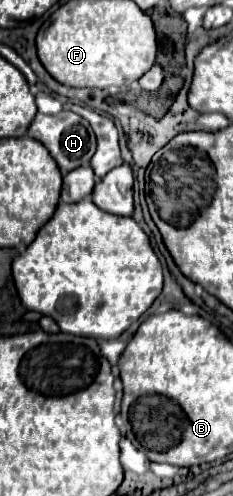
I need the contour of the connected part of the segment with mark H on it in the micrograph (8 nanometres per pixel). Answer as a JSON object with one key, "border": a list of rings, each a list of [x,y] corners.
{"border":[[[64,110],[56,116],[36,114],[28,134],[48,148],[52,158],[58,162],[62,174],[74,170],[74,168],[80,168],[80,166],[90,166],[90,160],[96,152],[96,136],[94,136],[94,130],[88,124],[88,120],[84,120],[80,114],[74,114],[68,110]]]}

